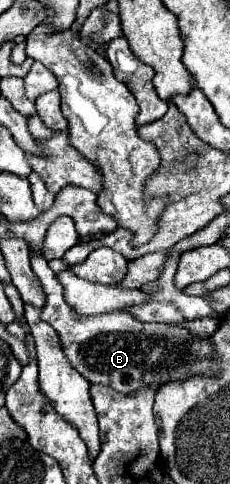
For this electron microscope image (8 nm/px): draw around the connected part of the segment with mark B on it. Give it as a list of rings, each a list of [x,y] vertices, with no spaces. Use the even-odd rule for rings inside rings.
[[[33,250],[31,268],[35,274],[41,274],[41,284],[47,294],[47,304],[41,312],[41,320],[49,322],[57,330],[71,366],[91,384],[105,384],[121,394],[131,394],[151,382],[165,384],[185,380],[193,374],[209,372],[213,354],[209,338],[199,342],[197,336],[191,336],[177,324],[147,324],[121,310],[99,316],[83,316],[81,320],[77,320],[77,312],[65,302],[63,288],[57,282],[55,272],[47,266],[47,260],[41,254],[33,254]]]

